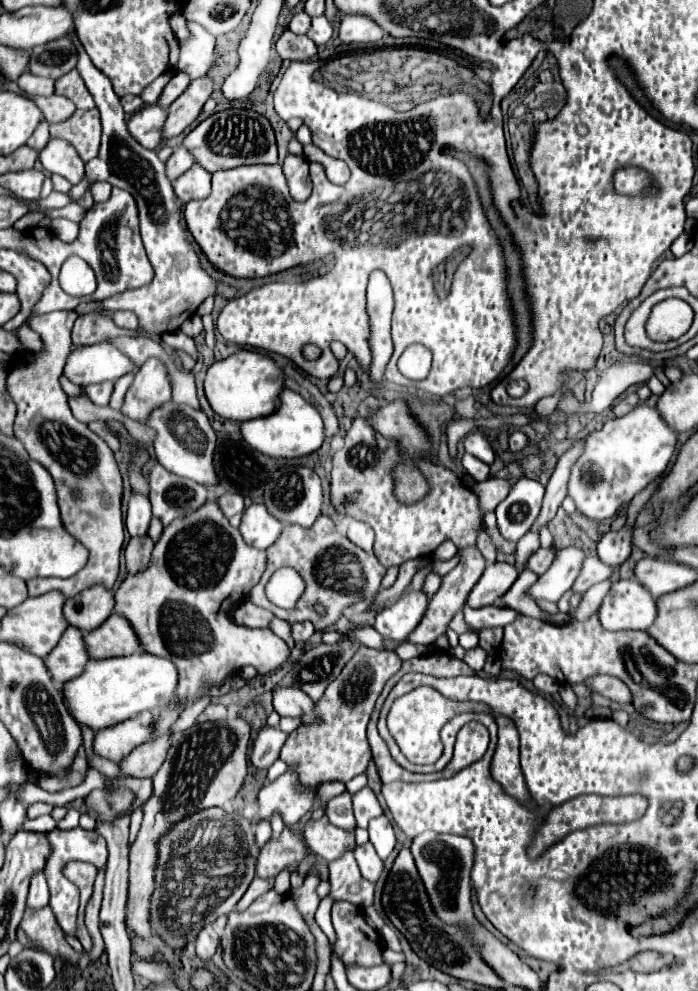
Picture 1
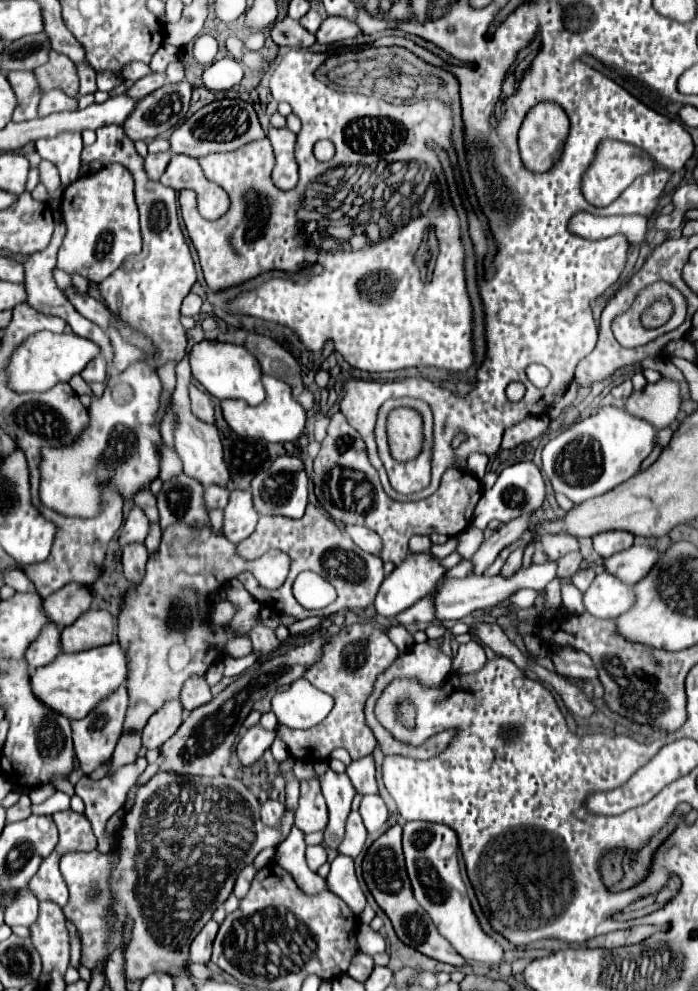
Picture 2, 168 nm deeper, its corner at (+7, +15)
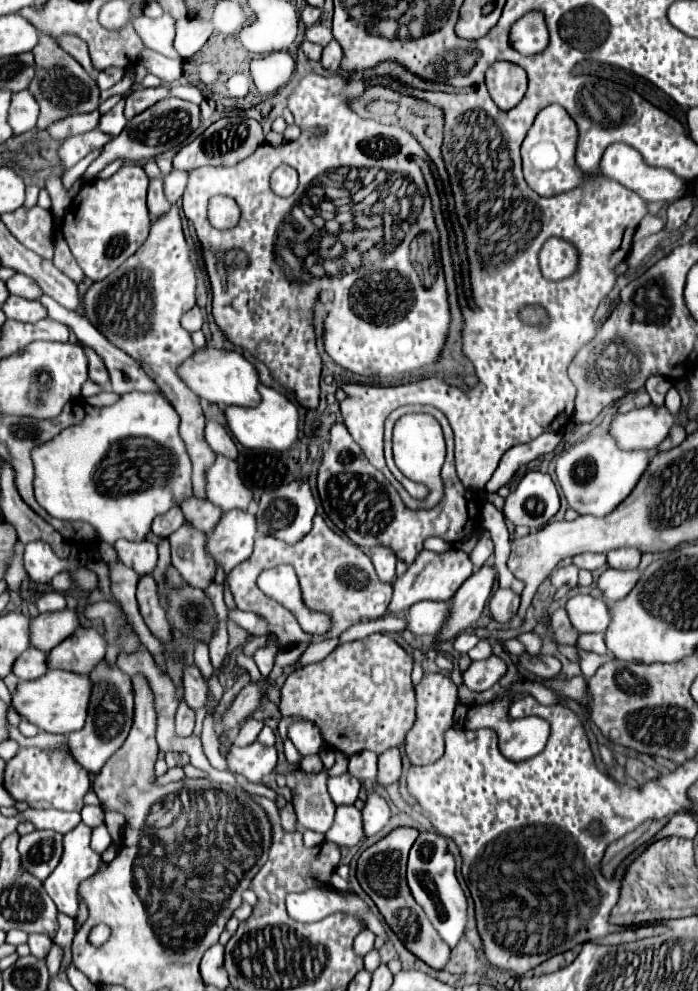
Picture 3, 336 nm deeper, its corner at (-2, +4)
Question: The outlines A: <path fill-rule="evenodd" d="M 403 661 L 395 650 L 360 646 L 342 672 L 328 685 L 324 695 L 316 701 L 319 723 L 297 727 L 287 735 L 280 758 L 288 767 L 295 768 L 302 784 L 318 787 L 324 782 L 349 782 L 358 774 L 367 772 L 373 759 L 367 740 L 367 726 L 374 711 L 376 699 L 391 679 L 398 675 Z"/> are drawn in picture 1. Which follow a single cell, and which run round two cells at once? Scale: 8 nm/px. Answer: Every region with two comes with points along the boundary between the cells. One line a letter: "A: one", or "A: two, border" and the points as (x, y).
A: one

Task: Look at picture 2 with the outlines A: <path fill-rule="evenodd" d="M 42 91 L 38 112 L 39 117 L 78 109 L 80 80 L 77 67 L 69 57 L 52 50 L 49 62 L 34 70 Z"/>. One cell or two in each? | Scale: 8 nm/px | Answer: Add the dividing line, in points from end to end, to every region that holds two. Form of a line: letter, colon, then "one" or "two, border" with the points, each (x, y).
A: two, border (42, 92), (45, 89), (61, 88), (76, 98)

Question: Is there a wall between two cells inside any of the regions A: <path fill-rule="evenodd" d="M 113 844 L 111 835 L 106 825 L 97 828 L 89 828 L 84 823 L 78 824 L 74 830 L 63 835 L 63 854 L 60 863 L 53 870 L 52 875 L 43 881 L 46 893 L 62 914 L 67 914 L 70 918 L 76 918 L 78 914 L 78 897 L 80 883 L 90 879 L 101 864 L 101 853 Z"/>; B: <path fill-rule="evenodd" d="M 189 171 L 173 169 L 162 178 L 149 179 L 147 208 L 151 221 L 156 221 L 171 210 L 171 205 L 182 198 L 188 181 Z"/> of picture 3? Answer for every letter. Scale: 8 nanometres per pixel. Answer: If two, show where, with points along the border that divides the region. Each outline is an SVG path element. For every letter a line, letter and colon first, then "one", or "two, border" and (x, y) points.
A: two, border (93, 829), (90, 834), (90, 846), (100, 854)
B: two, border (162, 178), (163, 196), (170, 205)

